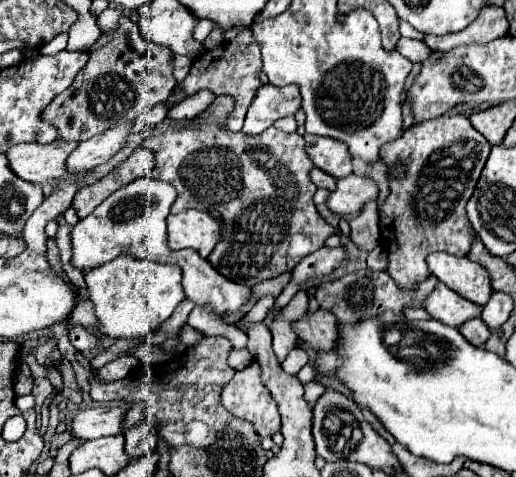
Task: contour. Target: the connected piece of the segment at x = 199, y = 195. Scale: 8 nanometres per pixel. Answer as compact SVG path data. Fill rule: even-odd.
M229 95L218 96L212 106L188 126L178 126L178 122L188 120L166 118L158 126L148 128L154 134L144 144L154 144L156 166L152 176L170 182L178 192L170 210L172 214L196 208L224 220L224 234L218 248L214 248L214 262L210 264L238 284L256 286L296 266L298 260L290 258L294 234L308 236L314 252L324 246L336 228L330 226L314 206L318 188L310 182L314 164L304 150L304 138L298 132L286 134L274 126L258 136L234 134L224 128L232 110L234 99Z

